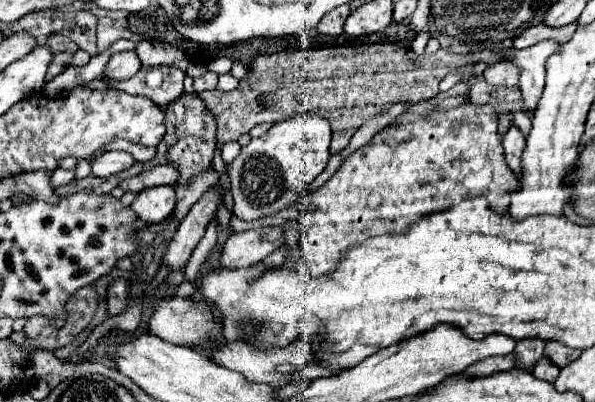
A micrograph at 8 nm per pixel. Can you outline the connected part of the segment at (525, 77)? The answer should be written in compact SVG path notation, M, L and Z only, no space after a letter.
M545 40L531 48L525 48L525 50L499 48L499 52L505 56L505 60L511 60L511 62L519 64L519 68L521 68L519 88L521 88L523 102L525 102L523 104L525 112L533 112L539 102L539 96L545 86L545 62L553 52L557 52L557 48L561 48L561 46L555 40Z

